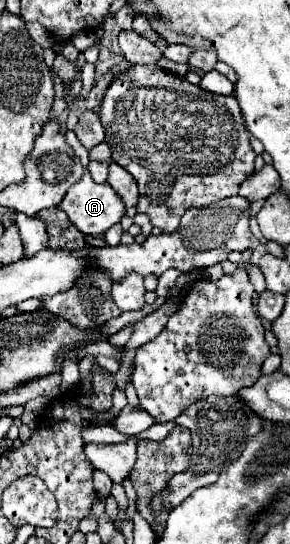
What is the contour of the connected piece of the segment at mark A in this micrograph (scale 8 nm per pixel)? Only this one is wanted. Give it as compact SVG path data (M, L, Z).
M87 170L83 178L69 188L59 208L83 234L103 234L125 216L121 196L109 184L95 184Z

